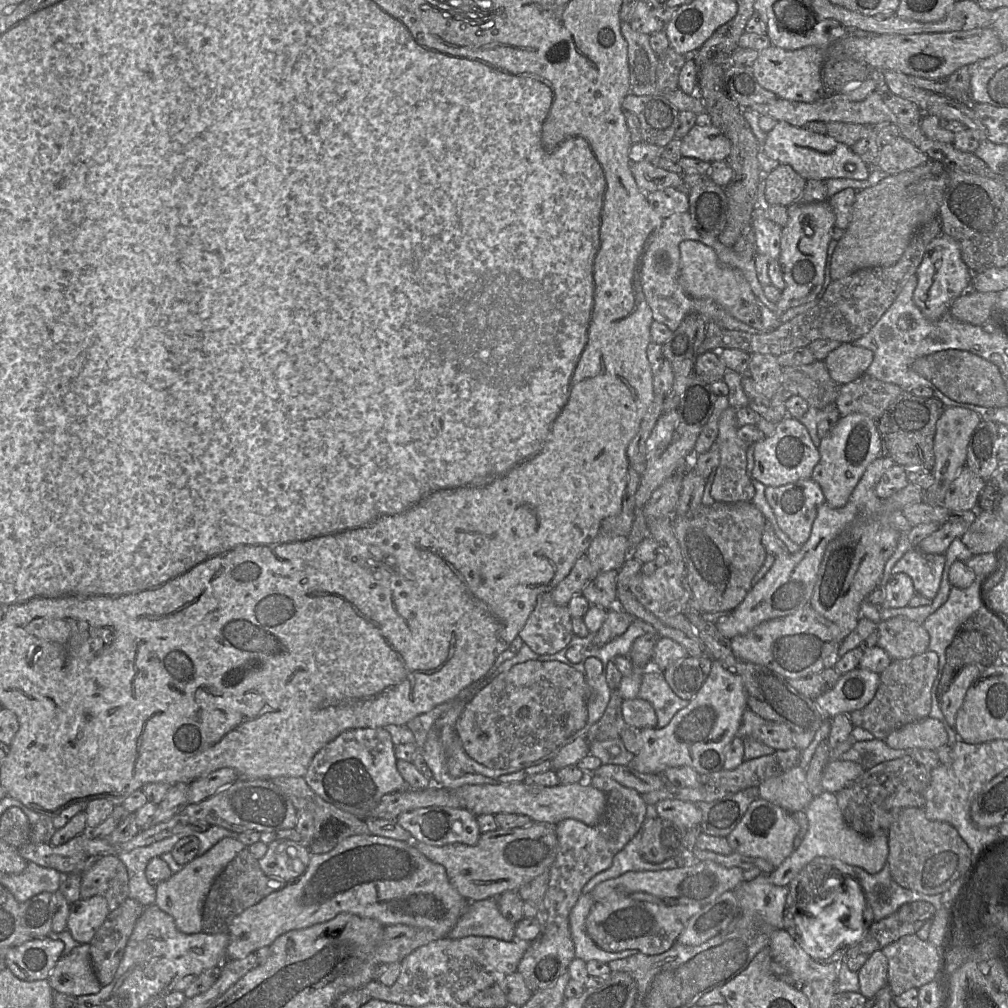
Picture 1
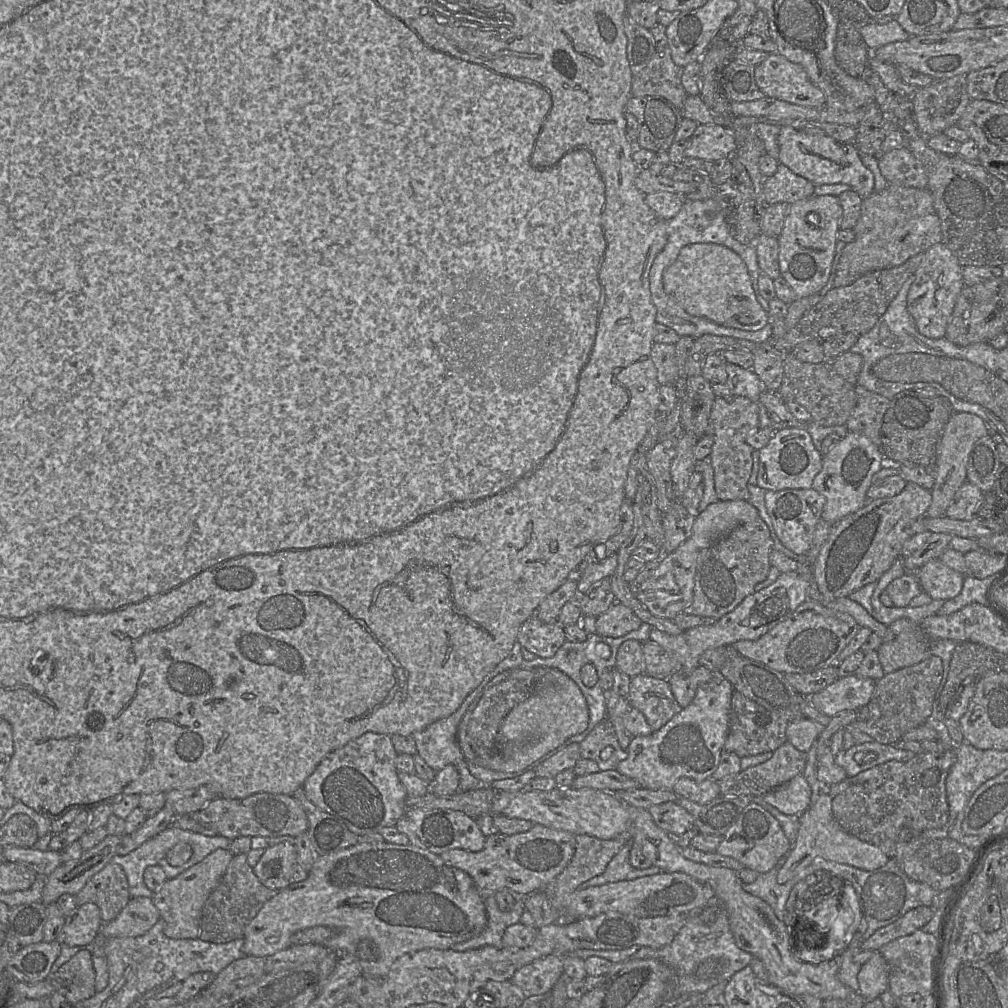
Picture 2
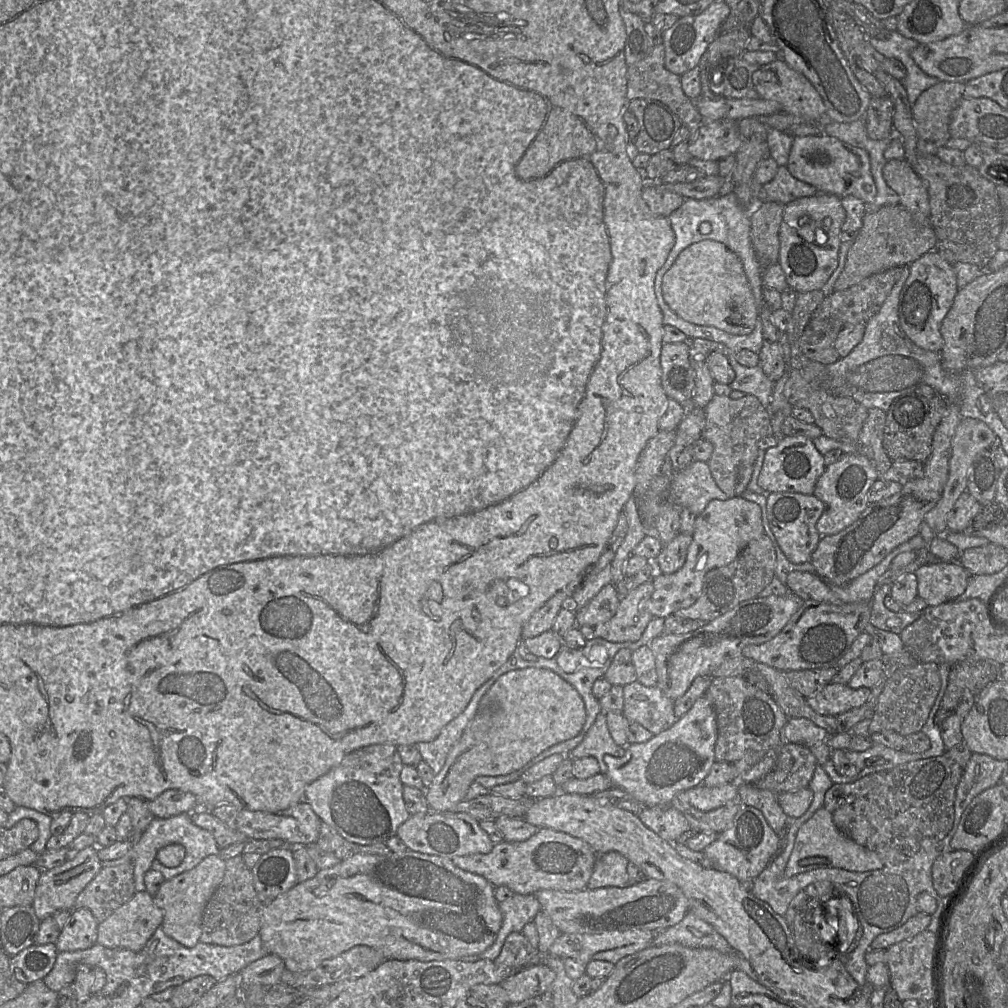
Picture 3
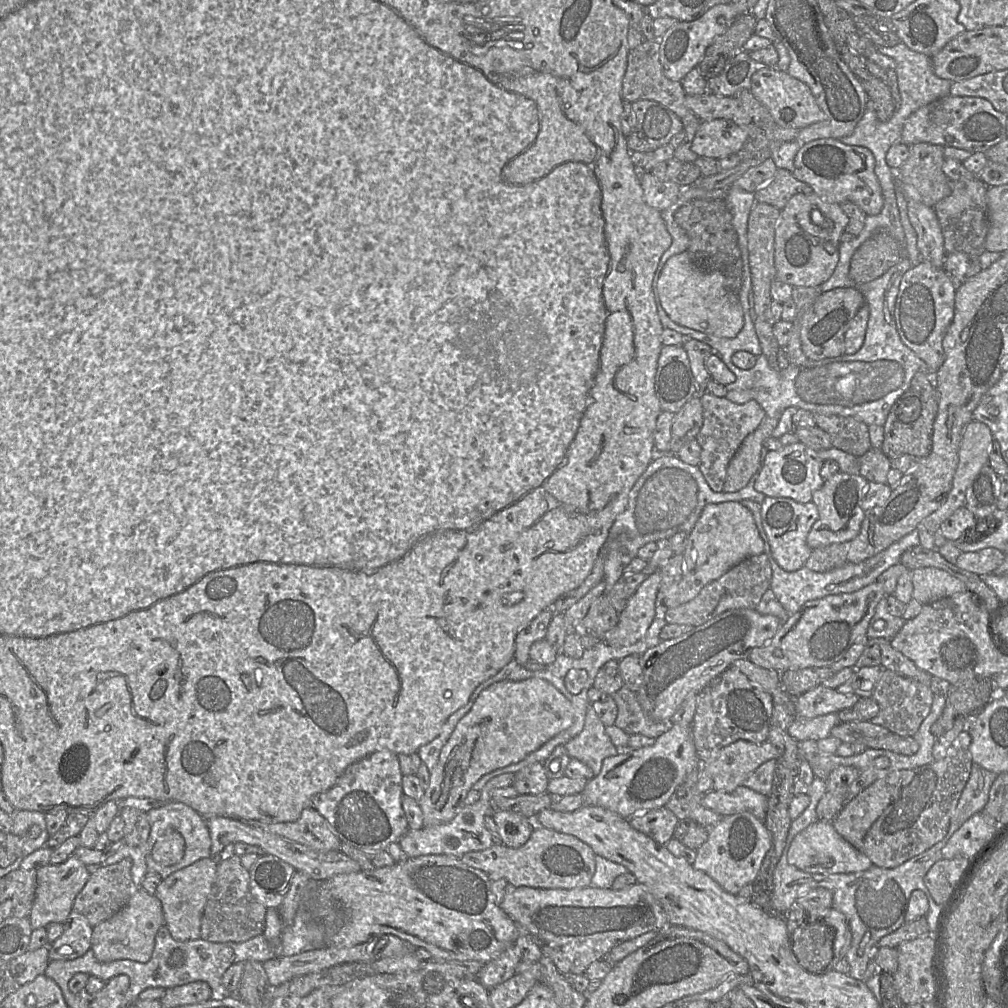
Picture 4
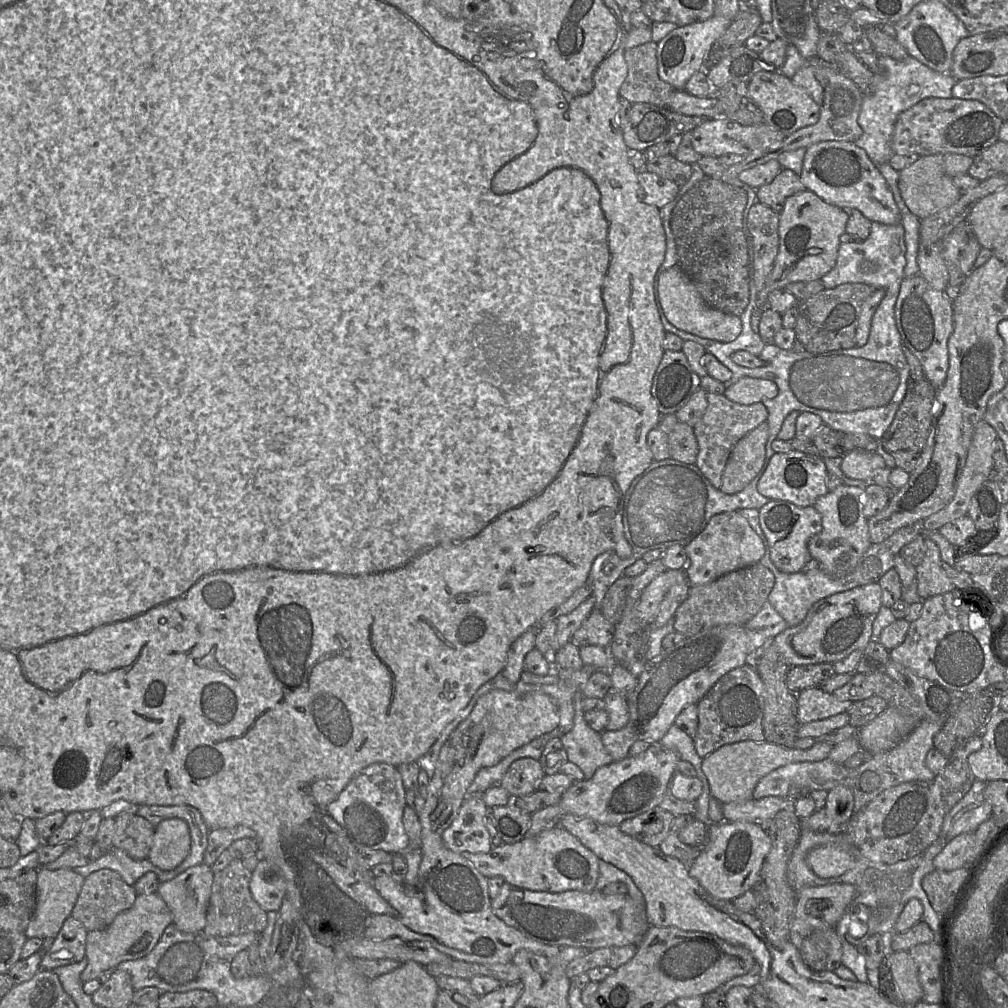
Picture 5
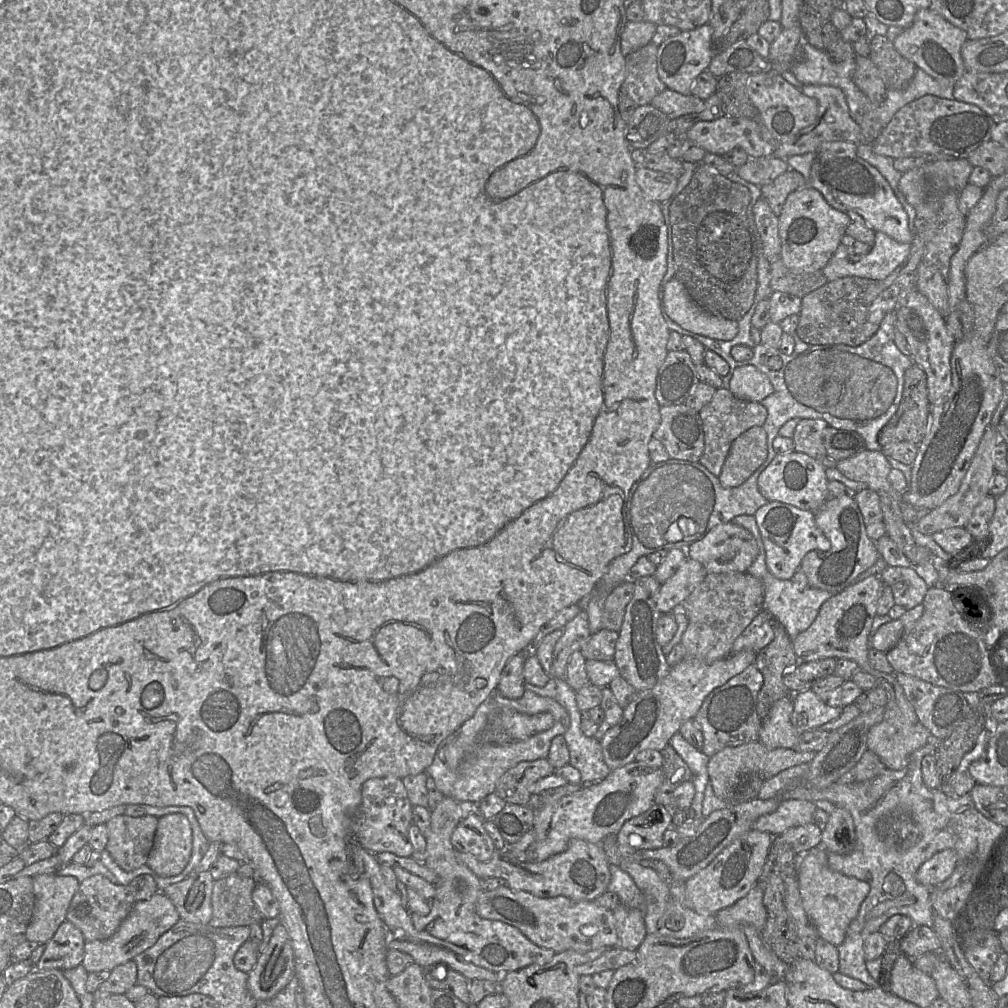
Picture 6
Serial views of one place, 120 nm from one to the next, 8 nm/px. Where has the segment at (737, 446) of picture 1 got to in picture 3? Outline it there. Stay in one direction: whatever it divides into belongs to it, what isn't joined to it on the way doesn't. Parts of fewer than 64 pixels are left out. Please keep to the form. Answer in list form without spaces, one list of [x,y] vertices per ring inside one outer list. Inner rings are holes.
[[[715,394],[704,410],[705,426],[702,438],[713,445],[713,452],[707,464],[717,486],[731,498],[736,496],[738,468],[741,465],[754,465],[758,457],[759,440],[774,434],[770,416],[758,398],[752,394],[746,394],[739,399]]]

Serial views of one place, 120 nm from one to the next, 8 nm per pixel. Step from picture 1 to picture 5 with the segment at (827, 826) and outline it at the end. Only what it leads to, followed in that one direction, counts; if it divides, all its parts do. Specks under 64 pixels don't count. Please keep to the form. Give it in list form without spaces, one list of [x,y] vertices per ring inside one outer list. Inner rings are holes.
[[[820,846],[806,855],[809,868],[820,878],[838,877],[855,866],[855,859],[846,847]]]

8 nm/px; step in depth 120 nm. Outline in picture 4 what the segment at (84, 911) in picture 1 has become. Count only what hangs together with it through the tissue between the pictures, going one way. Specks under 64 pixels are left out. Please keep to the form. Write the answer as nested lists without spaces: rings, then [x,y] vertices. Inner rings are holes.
[[[72,910],[63,923],[63,933],[53,943],[46,945],[51,960],[73,960],[91,948],[93,927],[87,918]]]

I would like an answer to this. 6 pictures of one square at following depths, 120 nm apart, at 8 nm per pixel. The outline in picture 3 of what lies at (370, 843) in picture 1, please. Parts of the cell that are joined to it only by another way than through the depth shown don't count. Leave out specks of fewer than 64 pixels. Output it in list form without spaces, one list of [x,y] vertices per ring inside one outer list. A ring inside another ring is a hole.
[[[406,849],[391,852],[388,855],[355,854],[341,860],[337,865],[319,870],[311,879],[297,882],[290,890],[271,901],[263,911],[259,936],[267,954],[275,954],[283,959],[286,969],[293,972],[305,972],[318,967],[321,962],[334,958],[356,946],[369,946],[380,950],[385,960],[420,960],[434,961],[462,959],[469,955],[478,955],[487,950],[495,941],[502,925],[503,915],[495,898],[495,887],[483,876],[465,871],[455,866],[451,859]]]

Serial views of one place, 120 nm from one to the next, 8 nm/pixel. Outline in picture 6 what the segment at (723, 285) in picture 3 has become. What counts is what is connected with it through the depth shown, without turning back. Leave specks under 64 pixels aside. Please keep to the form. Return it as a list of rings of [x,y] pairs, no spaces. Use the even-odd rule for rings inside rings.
[[[674,277],[664,287],[667,315],[683,329],[716,340],[736,337],[739,322],[719,318],[701,309],[690,297],[683,283]]]

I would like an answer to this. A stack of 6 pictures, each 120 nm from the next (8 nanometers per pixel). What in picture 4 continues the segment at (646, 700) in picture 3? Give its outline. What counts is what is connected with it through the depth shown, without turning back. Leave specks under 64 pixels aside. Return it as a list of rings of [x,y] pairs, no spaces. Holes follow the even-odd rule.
[[[625,686],[611,697],[618,708],[614,725],[628,735],[641,734],[656,739],[674,725],[671,721],[656,722],[647,717],[637,700],[636,692]]]

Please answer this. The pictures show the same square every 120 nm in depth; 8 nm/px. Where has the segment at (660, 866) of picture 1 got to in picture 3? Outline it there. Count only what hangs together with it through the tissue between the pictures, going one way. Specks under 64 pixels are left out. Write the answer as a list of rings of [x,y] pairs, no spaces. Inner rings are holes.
[[[618,852],[598,854],[594,871],[586,888],[597,889],[601,887],[629,887],[636,883],[627,873],[628,859]]]

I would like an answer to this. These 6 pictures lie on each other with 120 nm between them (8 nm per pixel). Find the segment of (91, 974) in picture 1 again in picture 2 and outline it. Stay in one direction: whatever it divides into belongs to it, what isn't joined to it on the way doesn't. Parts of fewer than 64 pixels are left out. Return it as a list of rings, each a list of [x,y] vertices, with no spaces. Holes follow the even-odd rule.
[[[83,949],[64,963],[53,975],[52,985],[72,1005],[94,996],[97,992],[91,951]]]

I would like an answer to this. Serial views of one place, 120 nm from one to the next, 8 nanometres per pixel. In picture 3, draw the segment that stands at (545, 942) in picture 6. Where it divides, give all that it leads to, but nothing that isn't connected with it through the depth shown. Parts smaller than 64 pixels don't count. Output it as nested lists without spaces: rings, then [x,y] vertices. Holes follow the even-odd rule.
[[[645,879],[632,886],[584,888],[578,891],[539,890],[535,893],[543,910],[565,934],[602,934],[612,931],[661,931],[679,923],[688,913],[689,903],[672,882]]]

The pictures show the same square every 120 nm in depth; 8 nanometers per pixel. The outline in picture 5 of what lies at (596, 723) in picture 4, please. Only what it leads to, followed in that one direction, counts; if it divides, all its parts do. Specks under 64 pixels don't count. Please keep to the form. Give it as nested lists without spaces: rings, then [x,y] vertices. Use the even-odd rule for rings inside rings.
[[[578,691],[574,697],[574,725],[570,732],[561,737],[567,752],[568,762],[578,766],[585,780],[593,777],[596,770],[614,760],[601,740],[601,733],[591,729],[585,721],[583,695]]]

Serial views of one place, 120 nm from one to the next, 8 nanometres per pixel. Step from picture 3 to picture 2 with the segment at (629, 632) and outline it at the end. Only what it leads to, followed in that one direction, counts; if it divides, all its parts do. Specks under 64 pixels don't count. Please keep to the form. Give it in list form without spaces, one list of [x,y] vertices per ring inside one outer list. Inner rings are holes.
[[[615,602],[606,612],[597,617],[596,634],[619,638],[638,629],[642,623],[630,608]]]

